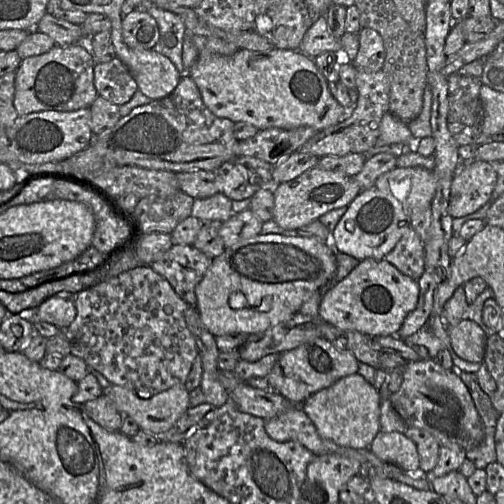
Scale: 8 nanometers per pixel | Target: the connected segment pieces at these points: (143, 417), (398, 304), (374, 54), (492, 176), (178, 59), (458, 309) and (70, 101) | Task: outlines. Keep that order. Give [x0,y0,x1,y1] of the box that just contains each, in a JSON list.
[[103,384,189,435],[319,259,419,337],[353,27,385,71],[448,162,497,218],[147,7,188,77],[441,286,496,338],[13,38,98,116]]

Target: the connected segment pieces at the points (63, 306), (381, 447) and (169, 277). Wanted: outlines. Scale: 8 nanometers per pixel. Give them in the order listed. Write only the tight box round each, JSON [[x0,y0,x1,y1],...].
[[29,293,76,330],[369,431,420,474],[149,244,212,307]]

